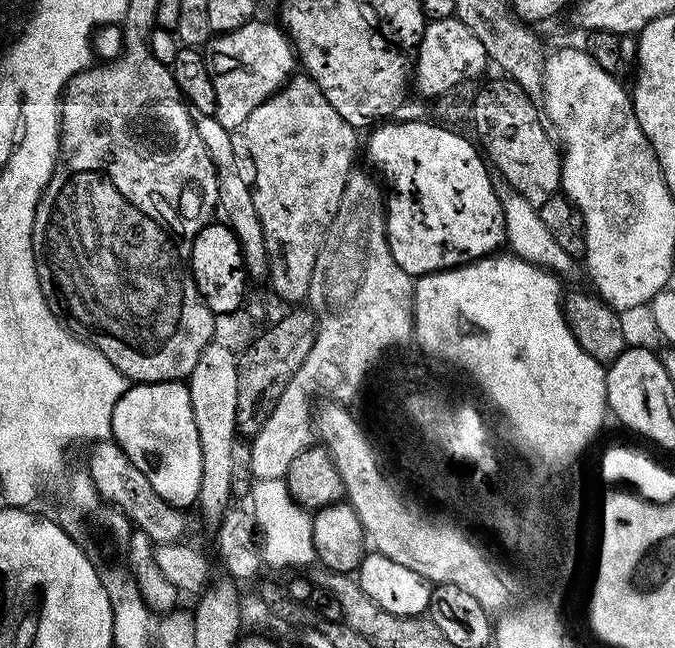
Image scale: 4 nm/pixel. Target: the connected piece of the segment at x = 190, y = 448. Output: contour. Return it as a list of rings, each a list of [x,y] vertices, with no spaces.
[[[133,383],[114,406],[111,439],[150,478],[150,486],[166,502],[181,510],[196,504],[198,486],[202,486],[202,446],[198,442],[198,426],[194,426],[187,383]]]

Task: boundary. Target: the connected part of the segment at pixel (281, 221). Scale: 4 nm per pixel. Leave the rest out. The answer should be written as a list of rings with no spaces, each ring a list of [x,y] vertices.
[[[306,74],[293,75],[292,79],[274,93],[270,98],[266,98],[266,102],[262,102],[262,106],[258,106],[258,110],[250,113],[250,118],[246,118],[246,122],[242,122],[242,126],[238,126],[232,133],[232,145],[234,146],[234,154],[237,161],[244,162],[248,159],[252,163],[252,176],[250,172],[250,187],[252,197],[254,198],[254,210],[258,210],[258,218],[262,222],[262,234],[266,242],[266,254],[268,255],[268,274],[267,279],[272,280],[272,288],[284,300],[296,300],[292,302],[300,302],[307,297],[308,287],[310,286],[310,278],[314,274],[314,262],[318,258],[321,248],[328,234],[329,228],[332,227],[334,218],[338,214],[338,206],[342,202],[342,194],[346,190],[346,182],[348,177],[354,171],[352,163],[356,160],[356,136],[357,129],[350,126],[350,122],[346,122],[346,118],[342,118],[342,114],[338,114],[338,110],[334,110],[334,106],[330,106],[330,102],[326,102],[326,98],[322,94],[322,90],[318,90],[318,86]]]

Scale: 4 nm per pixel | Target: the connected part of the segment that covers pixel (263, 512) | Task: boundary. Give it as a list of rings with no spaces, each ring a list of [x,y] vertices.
[[[262,479],[262,480],[256,480],[253,485],[252,485],[252,490],[250,491],[250,495],[248,497],[249,503],[252,502],[250,511],[252,516],[256,520],[256,525],[257,525],[257,531],[259,532],[259,535],[261,536],[260,541],[261,541],[261,561],[268,567],[268,565],[272,568],[292,568],[288,570],[294,570],[297,568],[294,568],[296,566],[306,566],[310,563],[312,565],[315,563],[315,560],[317,559],[316,557],[316,552],[315,552],[315,543],[313,542],[313,528],[312,528],[312,518],[311,515],[299,504],[295,502],[293,499],[292,495],[289,493],[289,488],[288,488],[288,483],[285,479],[280,480],[280,479]]]

